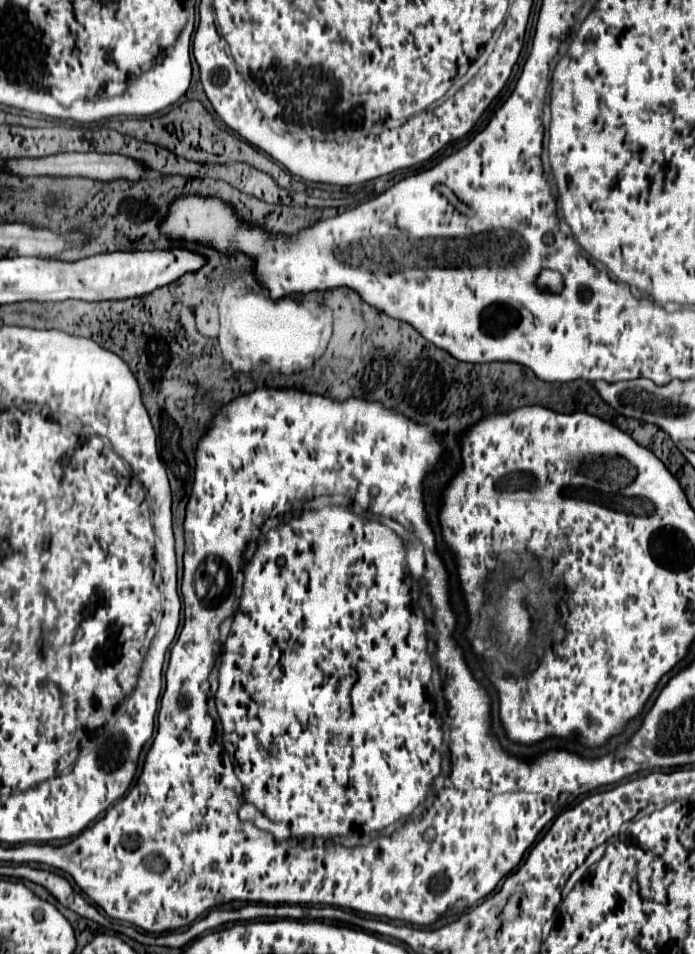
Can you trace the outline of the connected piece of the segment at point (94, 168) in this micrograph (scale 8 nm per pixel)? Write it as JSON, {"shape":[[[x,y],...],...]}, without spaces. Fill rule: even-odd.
{"shape":[[[88,152],[88,154],[58,154],[58,156],[46,156],[46,158],[36,158],[36,160],[8,160],[6,166],[10,172],[20,174],[20,176],[86,176],[94,180],[114,180],[114,178],[126,178],[126,180],[140,180],[144,178],[144,168],[136,160],[130,160],[126,156],[106,156],[98,152]]]}

